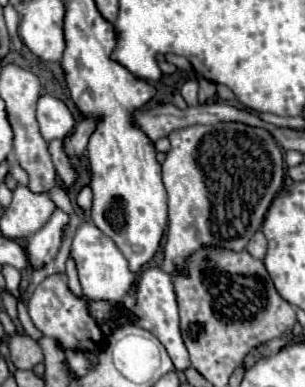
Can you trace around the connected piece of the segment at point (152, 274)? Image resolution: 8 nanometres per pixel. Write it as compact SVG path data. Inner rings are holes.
M145 268L137 280L137 292L135 292L135 306L129 310L129 320L131 324L149 330L151 334L157 336L157 340L165 346L165 350L169 352L173 364L177 370L185 370L189 364L189 354L187 348L181 340L181 332L179 332L179 316L177 316L177 300L175 300L175 292L173 292L173 282L171 276L163 270L163 268Z

